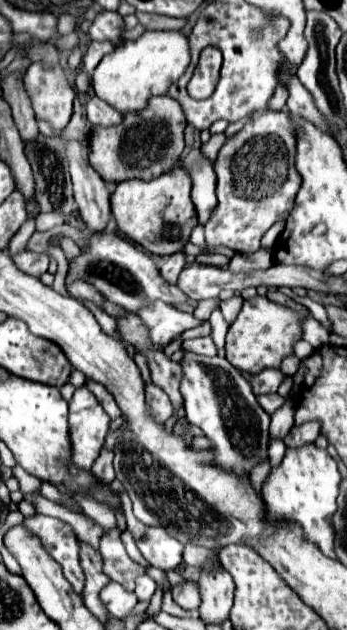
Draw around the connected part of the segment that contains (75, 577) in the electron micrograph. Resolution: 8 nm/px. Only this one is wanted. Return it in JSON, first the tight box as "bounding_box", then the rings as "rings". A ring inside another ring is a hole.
{"bounding_box":[25,515,85,593],"rings":[[[35,515],[33,519],[25,519],[25,525],[47,545],[49,555],[61,563],[65,579],[73,585],[77,593],[83,591],[85,577],[83,569],[79,565],[79,545],[77,537],[71,531],[71,527],[55,517],[47,515]]]}

